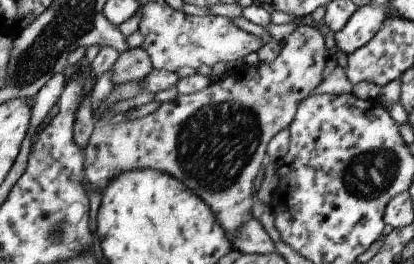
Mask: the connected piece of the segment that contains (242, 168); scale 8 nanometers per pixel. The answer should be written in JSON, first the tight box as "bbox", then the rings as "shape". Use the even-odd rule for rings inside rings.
{"bbox":[84,24,328,241],"shape":[[[299,24],[297,28],[288,36],[287,40],[282,43],[281,51],[278,57],[269,64],[259,62],[257,65],[248,65],[244,68],[236,68],[230,72],[222,74],[219,79],[211,82],[202,90],[198,90],[190,94],[179,94],[174,100],[161,103],[161,105],[153,112],[142,118],[136,118],[134,120],[128,120],[128,122],[122,121],[118,124],[111,124],[108,121],[104,124],[98,124],[91,136],[86,151],[86,176],[84,176],[84,188],[86,188],[86,194],[90,191],[94,191],[100,196],[104,196],[104,190],[112,184],[112,180],[124,172],[132,172],[132,170],[142,169],[154,169],[160,172],[165,172],[174,176],[182,182],[190,180],[190,188],[201,195],[202,200],[208,203],[208,206],[214,210],[216,218],[218,218],[218,225],[222,226],[228,234],[230,241],[234,241],[234,238],[240,234],[240,228],[244,224],[248,224],[254,217],[252,215],[252,208],[254,208],[254,178],[258,176],[260,172],[260,166],[265,166],[268,161],[268,144],[272,142],[272,139],[276,134],[282,132],[284,128],[289,128],[290,124],[297,116],[297,110],[301,105],[304,98],[308,98],[324,80],[324,72],[326,72],[326,62],[328,62],[328,50],[326,50],[326,38],[320,33],[320,30],[316,26],[310,26],[307,24]]]}

